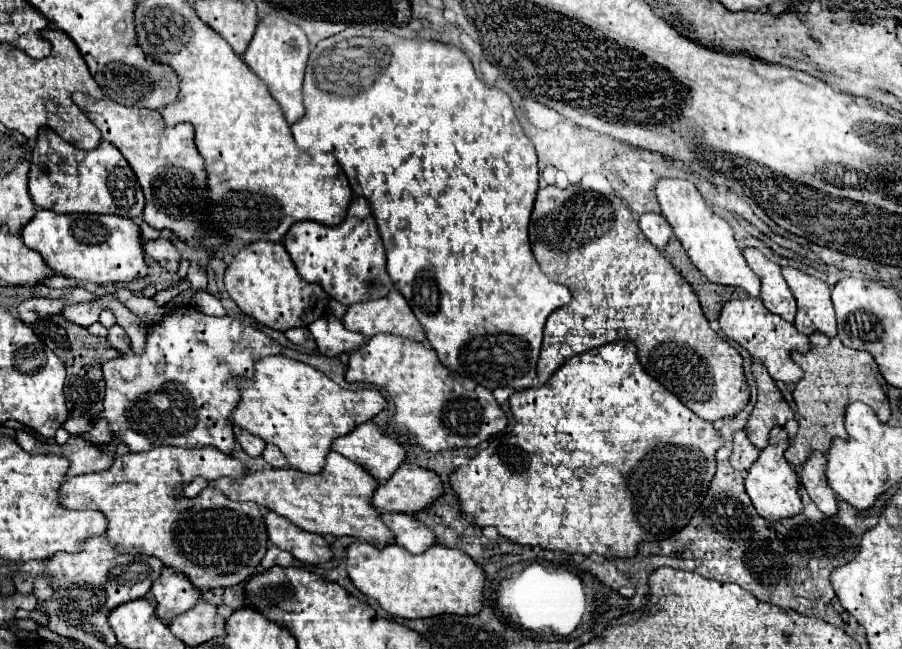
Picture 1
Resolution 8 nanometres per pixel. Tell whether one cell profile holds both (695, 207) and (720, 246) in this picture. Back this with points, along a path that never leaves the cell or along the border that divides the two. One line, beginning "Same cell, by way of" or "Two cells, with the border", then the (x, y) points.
Same cell, by way of (709, 225)

